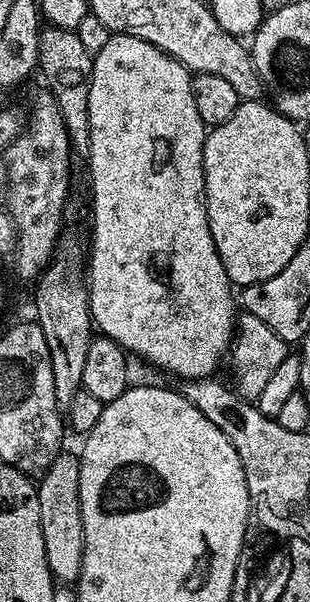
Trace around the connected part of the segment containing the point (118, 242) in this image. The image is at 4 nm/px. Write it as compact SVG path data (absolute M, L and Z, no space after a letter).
M111 33L108 44L104 44L104 48L100 48L100 52L94 55L94 67L92 68L90 91L88 92L88 120L90 121L90 153L88 155L88 161L90 161L90 178L94 181L94 243L91 244L90 248L88 246L90 317L95 327L97 327L97 329L101 331L105 337L116 340L119 344L121 344L123 350L129 352L131 355L139 354L144 361L151 362L152 365L159 366L160 369L167 370L170 374L175 374L175 376L178 377L178 380L193 380L195 378L211 377L211 375L215 373L214 369L216 369L221 362L223 365L224 359L227 357L228 351L234 341L234 331L236 329L236 294L232 289L230 277L224 272L224 264L220 260L220 252L216 252L216 244L212 240L212 232L210 231L208 216L206 215L204 144L206 143L208 128L200 120L200 112L196 112L196 100L194 99L194 84L192 81L191 71L187 70L186 67L181 66L175 58L168 56L160 48L156 48L152 44L148 44L148 40L140 40L136 36L128 36L127 34Z

